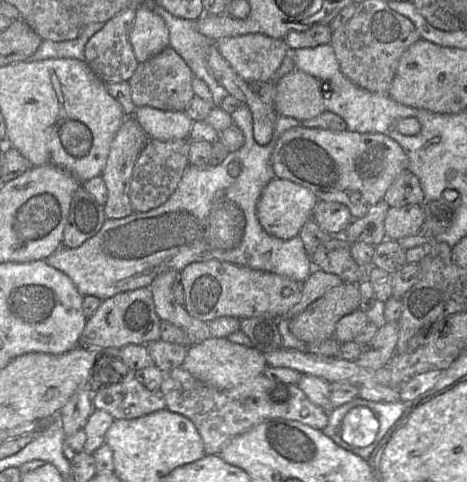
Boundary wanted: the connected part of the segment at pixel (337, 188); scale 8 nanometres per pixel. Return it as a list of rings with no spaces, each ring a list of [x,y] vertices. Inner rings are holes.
[[[300,125],[280,136],[271,154],[271,165],[276,178],[290,180],[310,190],[321,201],[344,204],[353,219],[360,219],[383,199],[394,180],[408,169],[408,158],[395,140],[381,133],[332,131]]]

